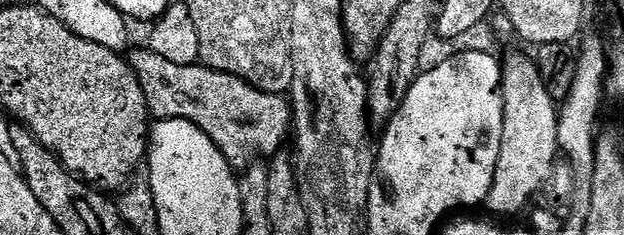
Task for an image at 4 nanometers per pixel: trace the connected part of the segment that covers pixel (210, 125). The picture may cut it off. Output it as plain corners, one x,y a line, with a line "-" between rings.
142,48
136,52
135,55
130,55
129,65
132,70
135,71
136,77
139,78
139,83
143,89
143,95
147,101
150,113
154,115
156,119
162,120
165,118
187,118
193,124
197,124
197,128
201,128
205,132
205,136
209,136
209,140
213,140
213,144
217,144
217,148
221,148
221,152
225,156
225,160
231,165
232,170
236,172
243,172
254,163
256,160
262,159
262,154
267,154
266,156
274,156
280,153
283,141
288,141
289,131
293,126
293,111
289,105
288,99
286,97
277,94
267,94
264,90
257,90
251,83
246,82
244,78
238,78
232,74
222,74
219,70
208,70
206,66
202,64
194,64
190,66
182,66
181,64
173,64
170,60
165,60
162,56
154,53
151,49

